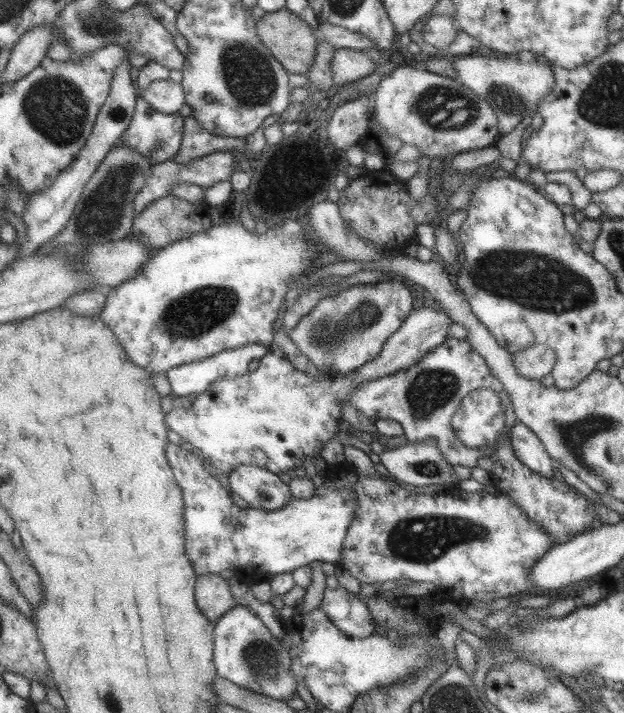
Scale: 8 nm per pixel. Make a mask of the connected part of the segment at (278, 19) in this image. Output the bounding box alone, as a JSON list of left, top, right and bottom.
[257,8,318,76]

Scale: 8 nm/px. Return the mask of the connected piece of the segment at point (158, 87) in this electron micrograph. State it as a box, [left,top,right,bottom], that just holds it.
[141,79,186,114]

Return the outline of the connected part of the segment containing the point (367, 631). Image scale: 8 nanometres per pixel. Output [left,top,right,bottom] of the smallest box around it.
[321,587,376,639]

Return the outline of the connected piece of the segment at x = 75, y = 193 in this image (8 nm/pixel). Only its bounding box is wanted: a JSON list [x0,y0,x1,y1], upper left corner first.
[18,52,139,258]

